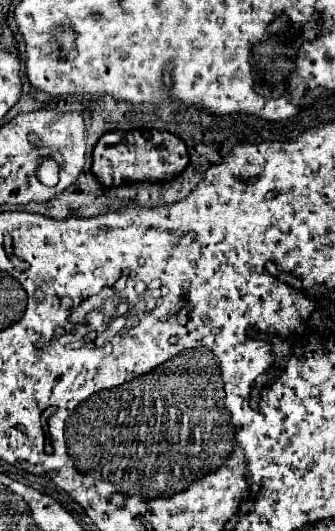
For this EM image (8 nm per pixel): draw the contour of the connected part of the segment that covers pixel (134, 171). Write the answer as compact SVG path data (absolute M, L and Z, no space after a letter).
M111 130L105 132L93 148L93 174L107 188L131 184L137 180L171 180L179 172L183 172L189 162L187 146L179 136L167 130Z

